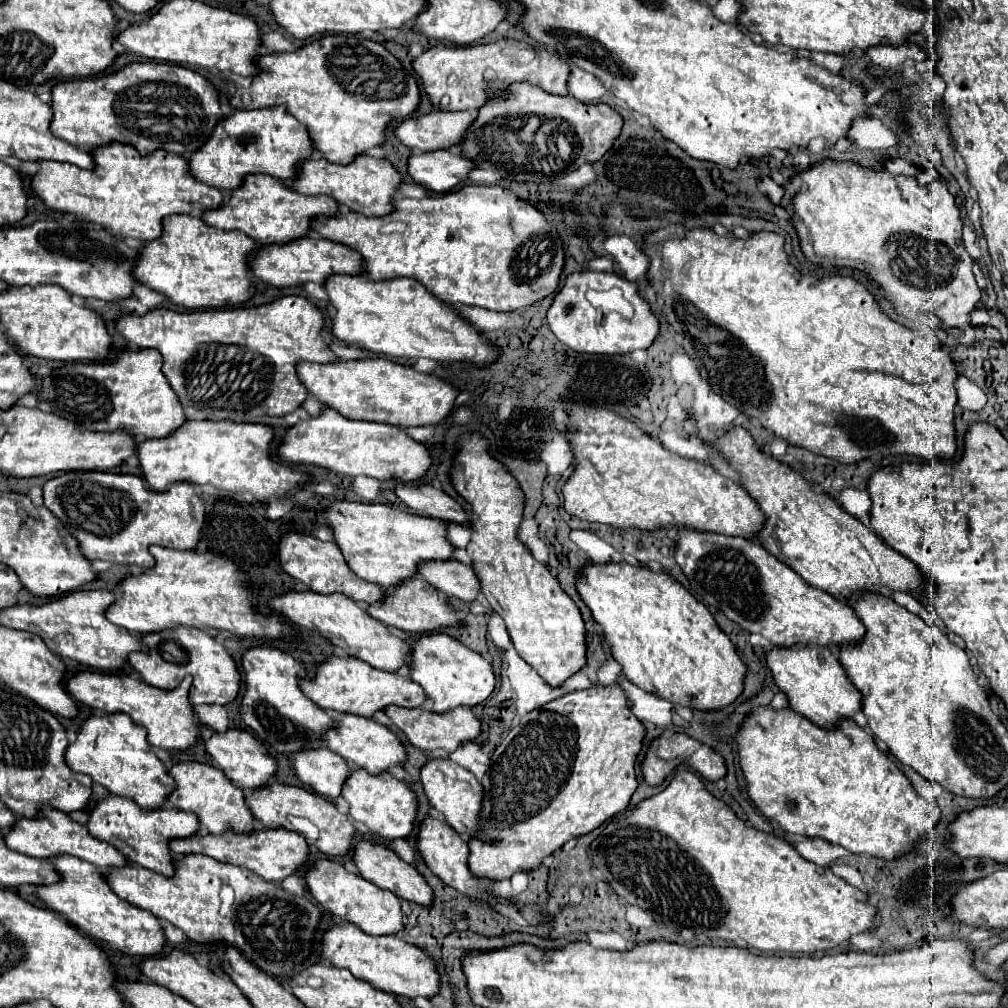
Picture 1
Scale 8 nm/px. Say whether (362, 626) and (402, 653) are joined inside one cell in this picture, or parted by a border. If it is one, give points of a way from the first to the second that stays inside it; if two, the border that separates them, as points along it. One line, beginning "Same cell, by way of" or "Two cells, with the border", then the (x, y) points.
Same cell, by way of (381, 641)

